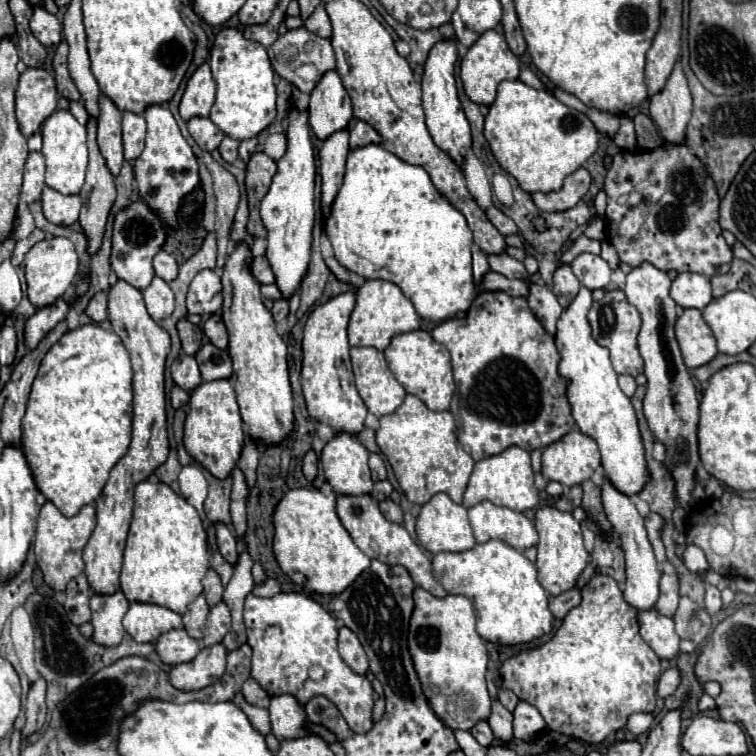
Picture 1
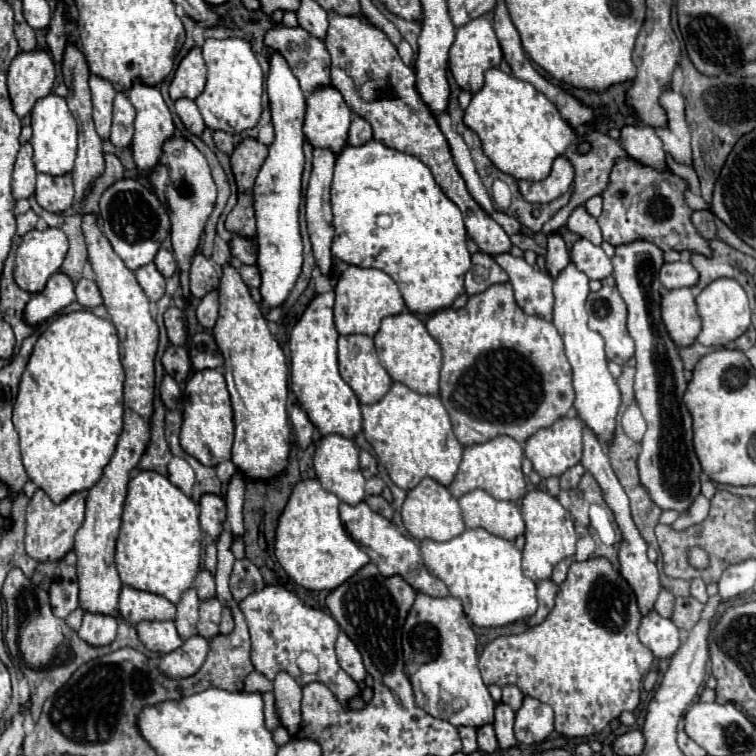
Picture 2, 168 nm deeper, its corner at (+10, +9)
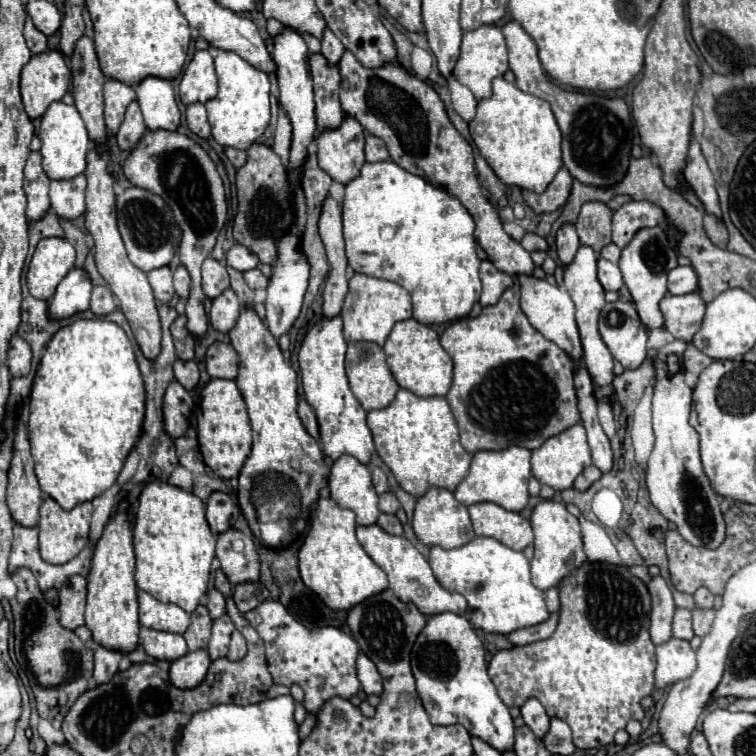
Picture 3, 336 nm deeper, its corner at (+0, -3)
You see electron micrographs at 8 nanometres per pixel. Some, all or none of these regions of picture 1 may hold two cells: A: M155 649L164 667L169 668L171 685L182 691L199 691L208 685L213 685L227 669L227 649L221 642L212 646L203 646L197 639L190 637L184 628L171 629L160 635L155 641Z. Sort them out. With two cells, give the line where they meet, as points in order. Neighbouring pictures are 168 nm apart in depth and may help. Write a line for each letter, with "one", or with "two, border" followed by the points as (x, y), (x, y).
A: two, border (202, 645), (190, 660), (174, 664), (169, 668)

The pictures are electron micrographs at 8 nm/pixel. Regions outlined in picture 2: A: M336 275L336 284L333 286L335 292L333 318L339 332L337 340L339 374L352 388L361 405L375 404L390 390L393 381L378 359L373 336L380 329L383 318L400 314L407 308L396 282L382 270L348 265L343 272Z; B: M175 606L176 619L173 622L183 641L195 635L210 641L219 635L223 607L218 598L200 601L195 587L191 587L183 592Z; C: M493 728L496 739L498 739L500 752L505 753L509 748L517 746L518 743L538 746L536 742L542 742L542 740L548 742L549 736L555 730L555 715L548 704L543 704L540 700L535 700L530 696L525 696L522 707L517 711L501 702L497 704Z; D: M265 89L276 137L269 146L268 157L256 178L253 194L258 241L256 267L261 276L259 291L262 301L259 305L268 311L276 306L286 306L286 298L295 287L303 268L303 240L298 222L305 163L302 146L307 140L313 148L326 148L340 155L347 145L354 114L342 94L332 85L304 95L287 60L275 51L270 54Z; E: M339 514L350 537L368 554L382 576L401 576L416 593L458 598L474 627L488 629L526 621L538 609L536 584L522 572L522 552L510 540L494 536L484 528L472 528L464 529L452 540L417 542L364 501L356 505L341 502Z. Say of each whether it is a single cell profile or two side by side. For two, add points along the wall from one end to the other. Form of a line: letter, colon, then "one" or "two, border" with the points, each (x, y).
A: two, border (339, 335), (364, 333), (372, 337)
B: two, border (201, 601), (198, 606), (197, 634)
C: two, border (515, 711), (513, 730), (518, 742)
D: two, border (307, 95), (302, 125), (303, 134), (306, 139)
E: two, border (418, 542), (423, 564), (447, 587), (449, 594)

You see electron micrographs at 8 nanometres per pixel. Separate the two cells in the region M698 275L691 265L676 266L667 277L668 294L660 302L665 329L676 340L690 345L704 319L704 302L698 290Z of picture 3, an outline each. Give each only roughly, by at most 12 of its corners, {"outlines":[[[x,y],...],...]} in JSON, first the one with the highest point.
{"outlines":[[[691,265],[676,266],[667,277],[670,295],[698,290]],[[698,292],[662,298],[665,329],[690,345],[704,319]]]}

